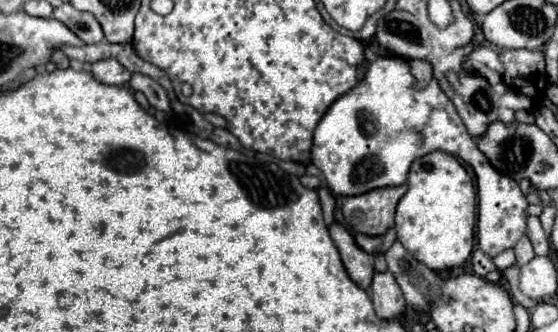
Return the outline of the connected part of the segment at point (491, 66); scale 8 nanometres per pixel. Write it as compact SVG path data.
M474 47L470 57L464 61L464 67L474 69L476 73L484 75L490 81L490 85L498 85L502 81L504 67L502 67L498 55L488 47Z

